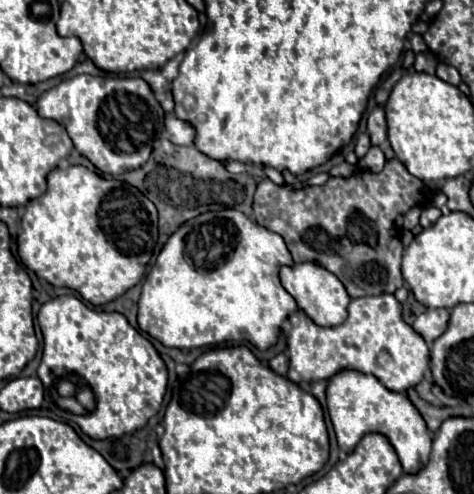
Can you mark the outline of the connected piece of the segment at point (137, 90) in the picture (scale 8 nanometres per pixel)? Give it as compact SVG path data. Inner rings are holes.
M76 75L72 79L62 81L60 85L48 89L38 99L38 115L44 119L54 119L68 131L70 139L74 141L74 147L92 161L96 169L108 175L122 175L126 171L142 167L150 153L152 143L160 129L164 127L164 111L160 103L154 99L152 89L148 83L140 77L94 77L94 75Z

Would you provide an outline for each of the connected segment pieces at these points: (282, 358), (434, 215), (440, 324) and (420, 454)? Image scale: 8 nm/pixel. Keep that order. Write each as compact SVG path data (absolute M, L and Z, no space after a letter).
M280 353L276 355L272 361L270 361L270 369L282 377L286 377L286 371L288 371L288 357L286 353Z
M430 205L430 207L426 207L426 209L422 211L422 215L420 215L420 225L422 225L424 229L428 229L440 215L442 215L440 209L436 209L434 205Z
M428 309L416 317L412 327L430 345L436 337L440 337L440 333L444 333L444 329L448 325L448 317L450 317L448 309Z
M342 371L328 381L328 413L336 431L338 447L346 453L352 453L358 441L368 433L384 435L394 447L404 473L418 473L428 465L432 435L424 425L418 409L408 401L404 393L388 391L376 377L360 371Z

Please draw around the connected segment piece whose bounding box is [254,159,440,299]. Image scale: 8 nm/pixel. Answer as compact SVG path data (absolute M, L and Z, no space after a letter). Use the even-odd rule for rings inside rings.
M388 159L380 173L358 171L352 177L330 177L322 187L308 187L294 191L290 185L276 185L270 179L264 179L254 195L254 217L256 223L278 233L292 253L294 263L316 263L318 267L334 273L340 283L346 287L350 297L364 297L364 295L380 295L380 293L394 293L402 287L402 243L398 239L394 221L398 215L406 213L412 207L426 207L428 195L426 191L440 193L440 185L424 183L412 177L404 165L396 159Z

